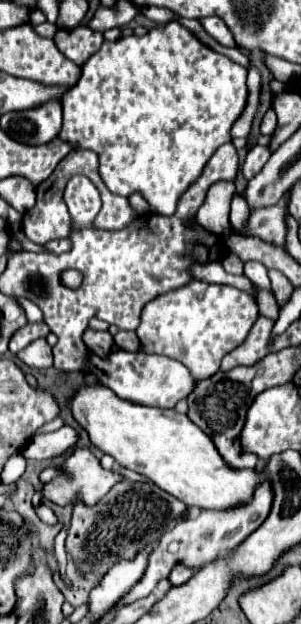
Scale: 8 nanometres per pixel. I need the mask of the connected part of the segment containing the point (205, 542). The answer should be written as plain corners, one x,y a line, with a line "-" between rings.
261,475
259,485
253,491
253,497
247,503
239,503
233,505
229,509
223,511
201,511
199,515
177,523
155,547
155,551
149,557
149,569
145,571
145,577
131,589
129,597
125,601
121,601
121,605
127,605
131,601
137,601
141,597
147,597
159,579
167,579
171,569
177,563
183,563
187,567
203,567
205,563
211,563
213,559
217,559
217,555
221,551
233,551
237,545
241,545
257,527
261,527
261,523
267,519
269,511
273,505
273,487
271,481
267,477

